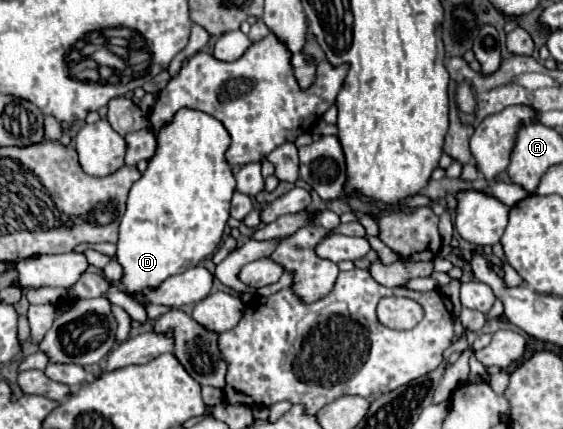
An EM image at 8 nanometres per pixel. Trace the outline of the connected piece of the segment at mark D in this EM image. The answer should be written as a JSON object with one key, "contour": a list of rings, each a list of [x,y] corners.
{"contour":[[[180,109],[174,115],[172,123],[160,129],[156,139],[156,155],[148,161],[146,173],[142,173],[142,177],[130,189],[126,213],[120,221],[120,239],[116,243],[116,261],[122,267],[120,283],[128,295],[160,287],[164,279],[184,273],[186,269],[196,267],[200,261],[210,257],[222,241],[222,233],[230,217],[230,199],[236,187],[232,169],[224,159],[224,151],[230,145],[230,137],[218,119],[202,111]]]}

